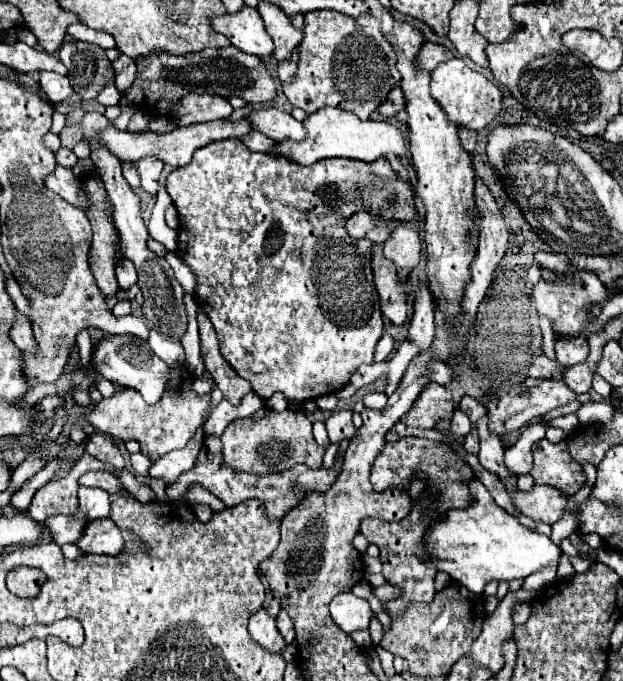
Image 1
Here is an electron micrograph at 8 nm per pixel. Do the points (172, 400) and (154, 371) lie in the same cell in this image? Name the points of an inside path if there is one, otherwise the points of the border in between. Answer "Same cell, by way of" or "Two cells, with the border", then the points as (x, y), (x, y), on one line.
Two cells, with the border (125, 387), (137, 390), (143, 395), (143, 399), (148, 404), (157, 404), (161, 402), (162, 396), (166, 393), (166, 388), (171, 383), (172, 369)

